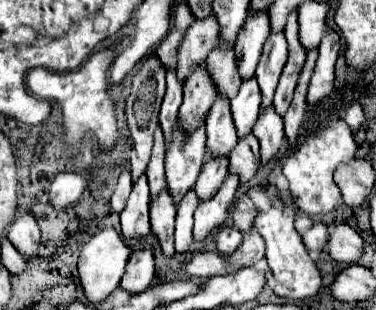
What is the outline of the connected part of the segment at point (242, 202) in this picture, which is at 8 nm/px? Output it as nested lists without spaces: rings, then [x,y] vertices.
[[[244,193],[238,197],[238,201],[234,203],[234,209],[232,209],[232,219],[234,219],[234,225],[242,231],[242,233],[250,233],[254,229],[254,217],[258,215],[258,209],[256,205],[250,201],[250,197]]]

